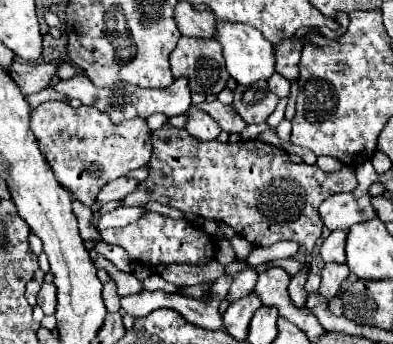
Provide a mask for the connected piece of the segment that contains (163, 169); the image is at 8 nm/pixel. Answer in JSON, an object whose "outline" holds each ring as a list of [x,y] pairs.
{"outline":[[[163,126],[159,130],[153,132],[153,156],[151,156],[151,162],[147,164],[149,168],[149,176],[137,184],[137,188],[127,194],[123,200],[121,200],[121,206],[143,206],[147,202],[159,202],[159,204],[165,204],[165,206],[173,206],[181,212],[193,212],[195,216],[203,216],[203,218],[209,218],[209,220],[215,220],[215,222],[225,222],[227,226],[231,226],[239,236],[243,236],[245,240],[249,240],[253,246],[271,246],[279,240],[293,240],[301,246],[305,246],[307,250],[313,250],[315,248],[315,240],[321,236],[322,226],[324,226],[322,220],[320,219],[319,204],[329,198],[331,194],[339,194],[339,192],[353,192],[357,188],[357,178],[355,178],[355,172],[347,166],[343,166],[339,172],[331,172],[331,174],[323,174],[323,170],[313,164],[293,164],[289,160],[289,154],[277,146],[271,146],[271,144],[265,144],[265,142],[259,142],[259,140],[239,140],[237,144],[231,144],[231,142],[219,142],[219,140],[211,140],[211,142],[199,142],[197,138],[193,138],[185,128],[173,128],[173,126]]]}

